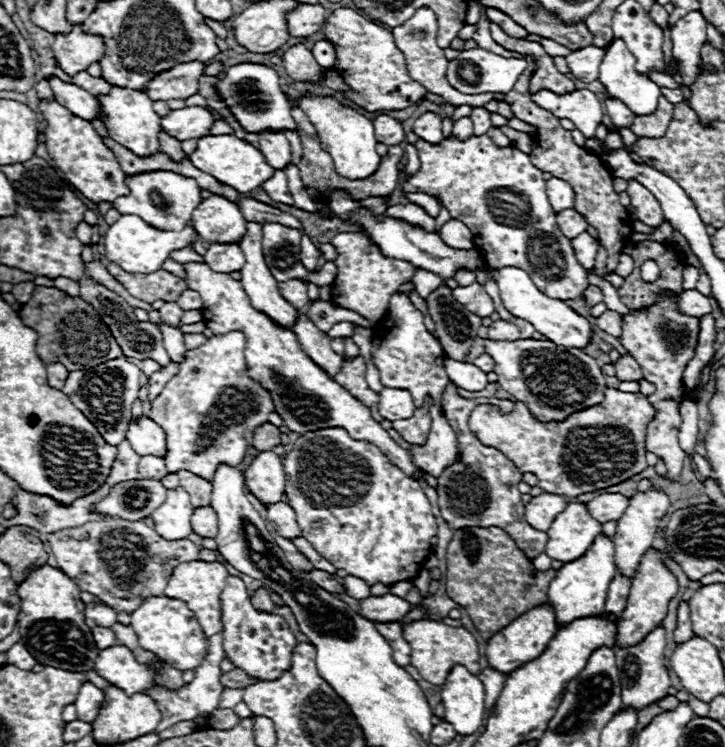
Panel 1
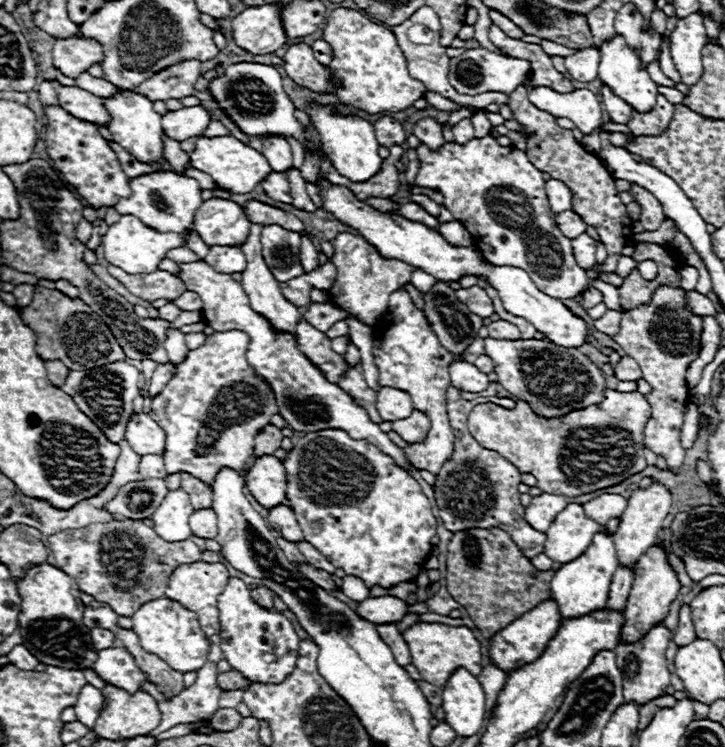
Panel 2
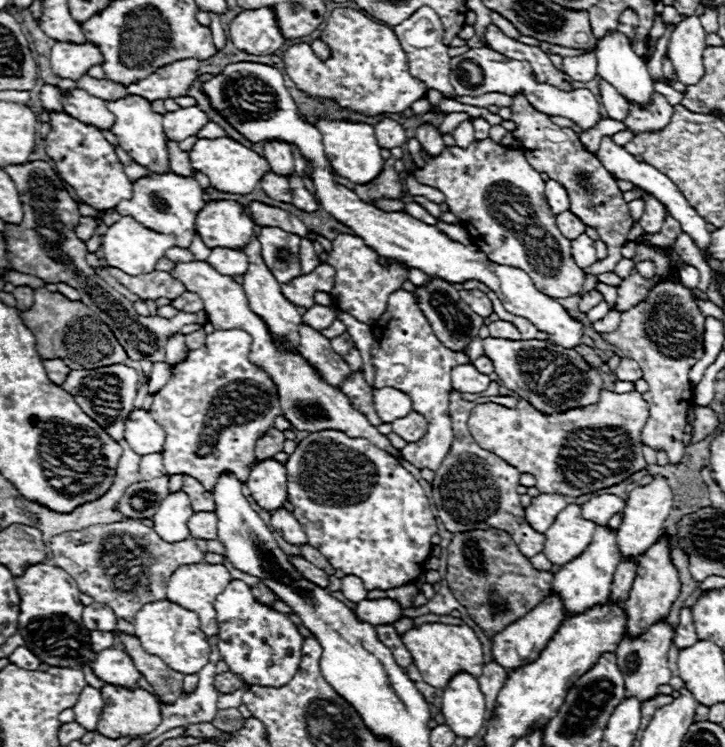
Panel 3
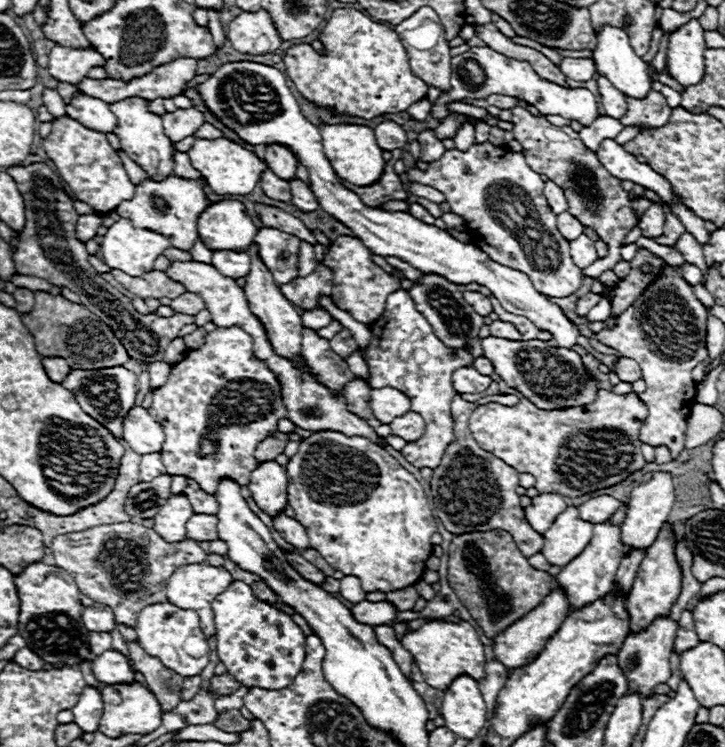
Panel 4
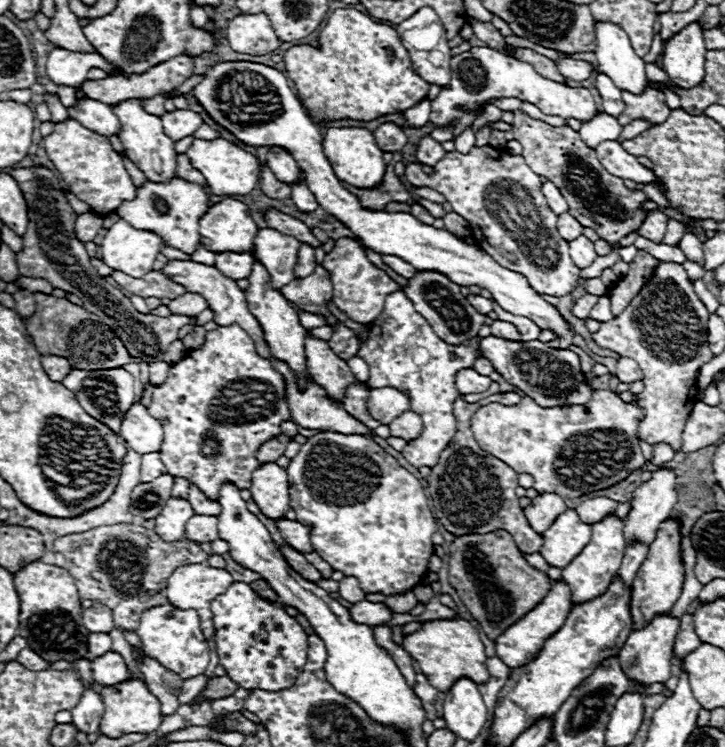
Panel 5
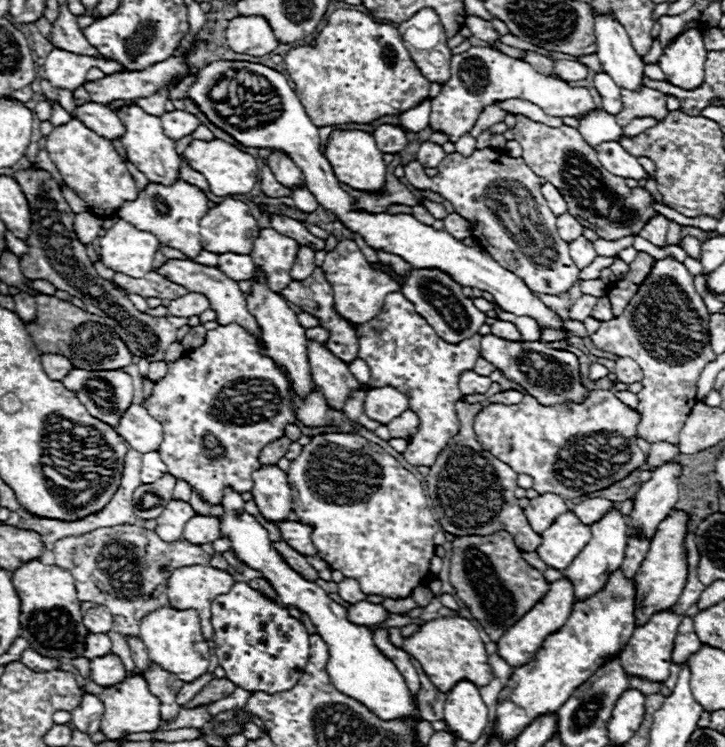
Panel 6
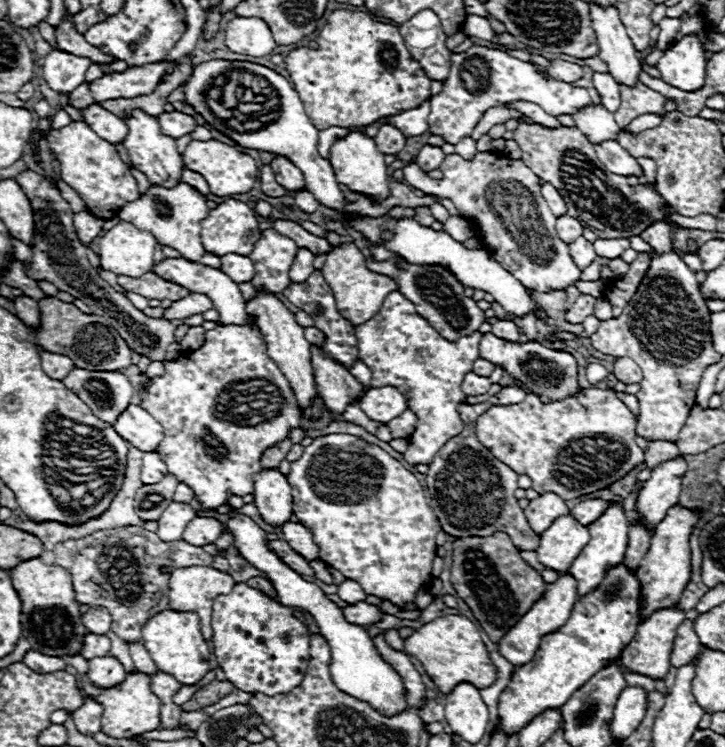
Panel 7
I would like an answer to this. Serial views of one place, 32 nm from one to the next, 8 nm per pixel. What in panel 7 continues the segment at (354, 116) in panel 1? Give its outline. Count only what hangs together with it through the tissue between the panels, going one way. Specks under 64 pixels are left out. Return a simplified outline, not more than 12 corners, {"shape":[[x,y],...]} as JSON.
{"shape":[[350,132],[330,148],[336,180],[374,200],[390,194],[374,138]]}

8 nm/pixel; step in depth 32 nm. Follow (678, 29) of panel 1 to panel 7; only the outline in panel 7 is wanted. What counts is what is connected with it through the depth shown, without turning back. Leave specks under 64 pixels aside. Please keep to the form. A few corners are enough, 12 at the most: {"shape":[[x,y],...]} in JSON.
{"shape":[[696,34],[664,50],[658,70],[670,86],[702,88],[706,52]]}

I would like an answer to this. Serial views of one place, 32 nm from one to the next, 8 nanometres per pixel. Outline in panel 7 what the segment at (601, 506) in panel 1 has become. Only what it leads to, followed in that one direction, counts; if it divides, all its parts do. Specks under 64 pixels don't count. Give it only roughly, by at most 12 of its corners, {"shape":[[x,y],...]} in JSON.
{"shape":[[594,498],[570,510],[580,524],[592,524],[610,506],[608,500]]}

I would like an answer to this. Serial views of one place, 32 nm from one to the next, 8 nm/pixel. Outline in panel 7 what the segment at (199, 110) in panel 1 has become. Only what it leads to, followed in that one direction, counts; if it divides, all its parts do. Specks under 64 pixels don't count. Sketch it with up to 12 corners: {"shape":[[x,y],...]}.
{"shape":[[164,112],[162,132],[178,140],[198,124],[190,114]]}

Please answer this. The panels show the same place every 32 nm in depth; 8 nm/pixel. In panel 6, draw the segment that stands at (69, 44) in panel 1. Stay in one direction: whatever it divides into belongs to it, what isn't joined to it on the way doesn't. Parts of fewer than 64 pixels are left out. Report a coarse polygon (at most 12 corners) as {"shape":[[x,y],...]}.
{"shape":[[54,48],[44,62],[56,88],[78,88],[96,66],[104,74],[122,66],[104,58]]}

